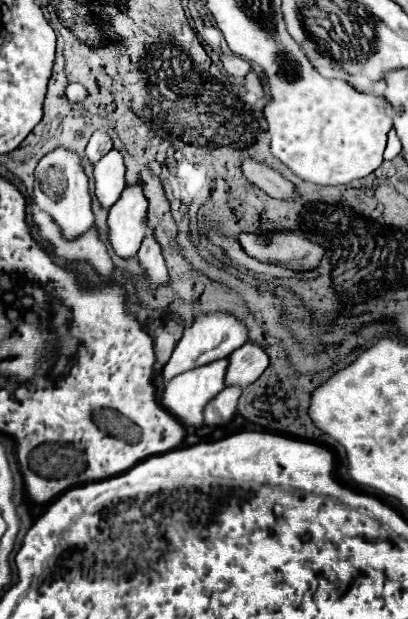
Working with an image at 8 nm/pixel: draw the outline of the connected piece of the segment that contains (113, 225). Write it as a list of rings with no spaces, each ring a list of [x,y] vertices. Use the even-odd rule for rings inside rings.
[[[140,185],[126,187],[108,213],[108,243],[122,259],[132,259],[146,237],[146,199]]]

